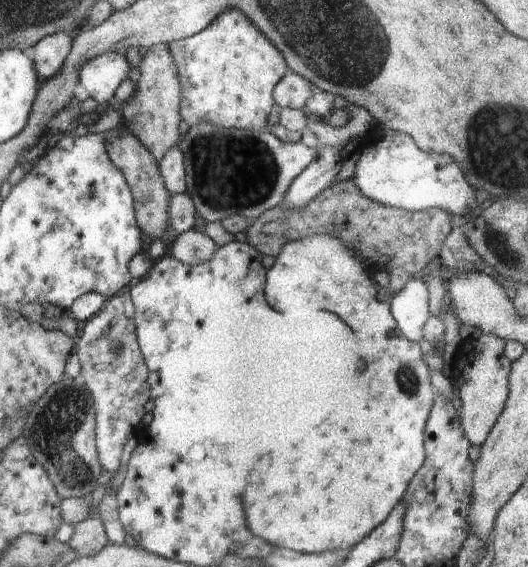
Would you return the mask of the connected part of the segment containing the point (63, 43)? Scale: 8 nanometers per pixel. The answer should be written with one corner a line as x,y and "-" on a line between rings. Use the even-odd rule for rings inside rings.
55,33
42,38
31,48
29,54
42,83
54,79
62,71
65,59
72,49
72,42
68,34

